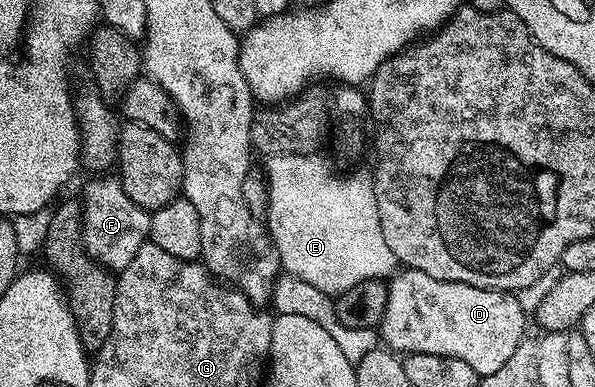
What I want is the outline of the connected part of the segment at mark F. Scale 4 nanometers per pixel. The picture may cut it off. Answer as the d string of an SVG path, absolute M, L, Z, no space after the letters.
M92 176L84 186L82 201L84 216L81 218L82 240L86 252L94 260L98 260L106 269L119 272L138 256L138 248L149 241L152 216L143 210L123 190L123 184L116 176Z

